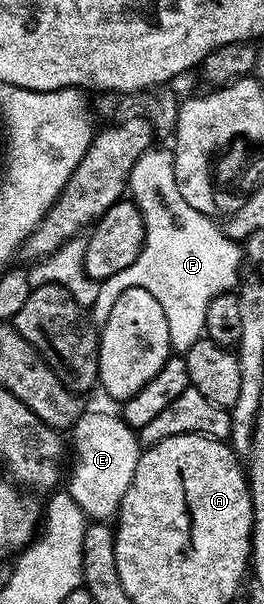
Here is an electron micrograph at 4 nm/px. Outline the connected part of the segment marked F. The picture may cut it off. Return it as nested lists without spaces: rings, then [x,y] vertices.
[[[172,159],[148,160],[143,164],[145,176],[130,175],[128,186],[128,191],[134,192],[131,199],[145,223],[143,250],[127,270],[119,270],[119,274],[100,281],[100,296],[95,298],[93,308],[99,310],[105,304],[106,309],[112,310],[122,292],[140,290],[151,294],[153,300],[161,301],[161,314],[167,318],[171,333],[172,351],[183,354],[196,340],[202,339],[211,298],[238,287],[237,271],[242,271],[243,254],[240,249],[233,250],[234,241],[225,235],[214,217],[195,210],[179,194]]]

